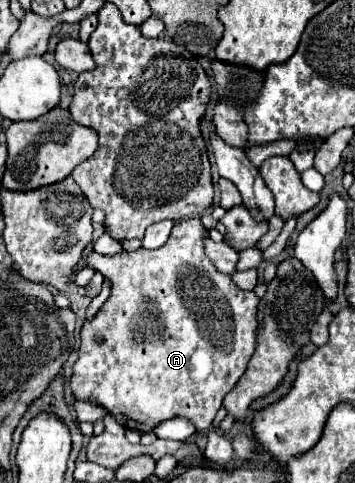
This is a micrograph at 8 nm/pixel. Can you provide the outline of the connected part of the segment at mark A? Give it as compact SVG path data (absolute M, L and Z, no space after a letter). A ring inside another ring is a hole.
M200 218L174 224L168 242L158 250L120 250L114 256L90 252L80 266L100 272L110 284L110 300L100 308L94 320L82 326L82 344L70 376L70 388L78 400L90 400L104 406L124 428L150 432L160 422L182 416L200 432L212 426L224 396L236 386L246 372L248 360L256 350L256 312L258 296L240 290L230 274L222 274L204 252L204 234ZM102 334L104 342L96 344L94 336Z

